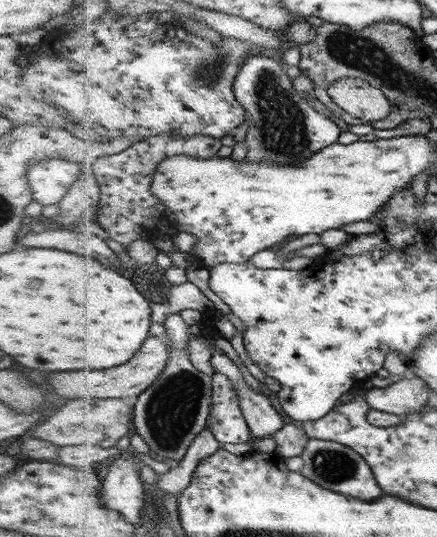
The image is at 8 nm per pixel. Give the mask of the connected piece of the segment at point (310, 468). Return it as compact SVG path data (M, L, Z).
M311 439L306 447L306 452L300 457L305 461L301 472L324 488L365 501L377 499L383 494L383 490L364 458L355 450L339 442Z

